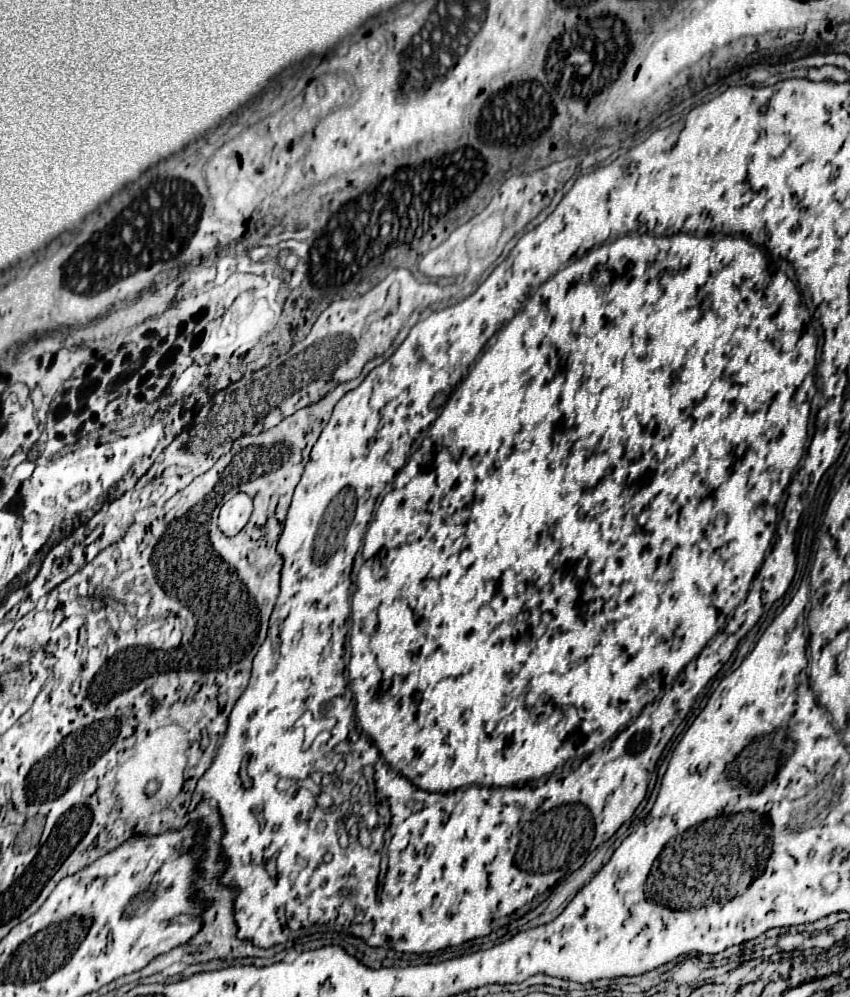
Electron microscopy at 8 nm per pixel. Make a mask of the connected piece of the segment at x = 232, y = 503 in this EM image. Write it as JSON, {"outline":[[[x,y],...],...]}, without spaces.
{"outline":[[[236,493],[232,499],[228,499],[222,505],[219,517],[218,527],[224,535],[236,535],[242,531],[250,519],[250,513],[253,511],[252,499],[246,493]]]}

